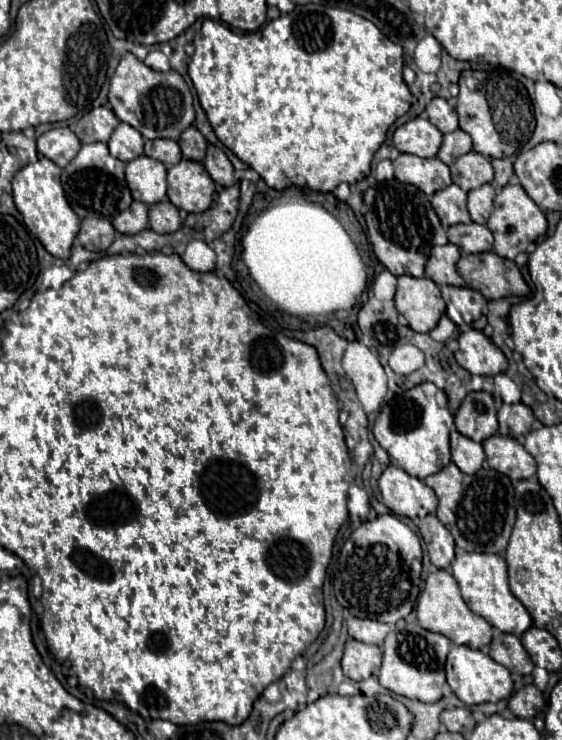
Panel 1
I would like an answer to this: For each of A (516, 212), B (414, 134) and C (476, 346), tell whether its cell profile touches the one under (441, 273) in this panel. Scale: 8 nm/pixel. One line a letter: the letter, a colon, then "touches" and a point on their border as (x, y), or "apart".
A: apart
B: apart
C: apart

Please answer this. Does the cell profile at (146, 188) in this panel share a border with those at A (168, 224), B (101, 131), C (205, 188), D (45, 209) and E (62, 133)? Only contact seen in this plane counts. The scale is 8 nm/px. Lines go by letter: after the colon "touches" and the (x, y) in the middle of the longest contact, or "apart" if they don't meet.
A: touches (157, 202)
B: apart
C: touches (166, 183)
D: apart
E: apart

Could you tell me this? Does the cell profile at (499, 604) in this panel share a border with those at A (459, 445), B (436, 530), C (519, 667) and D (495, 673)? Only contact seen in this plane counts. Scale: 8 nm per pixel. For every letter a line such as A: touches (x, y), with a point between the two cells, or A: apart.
A: apart
B: touches (453, 559)
C: touches (508, 632)
D: apart

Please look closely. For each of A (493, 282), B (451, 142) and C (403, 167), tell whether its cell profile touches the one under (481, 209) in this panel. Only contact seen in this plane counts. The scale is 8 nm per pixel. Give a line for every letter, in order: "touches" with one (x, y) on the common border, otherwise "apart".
A: apart
B: apart
C: apart

